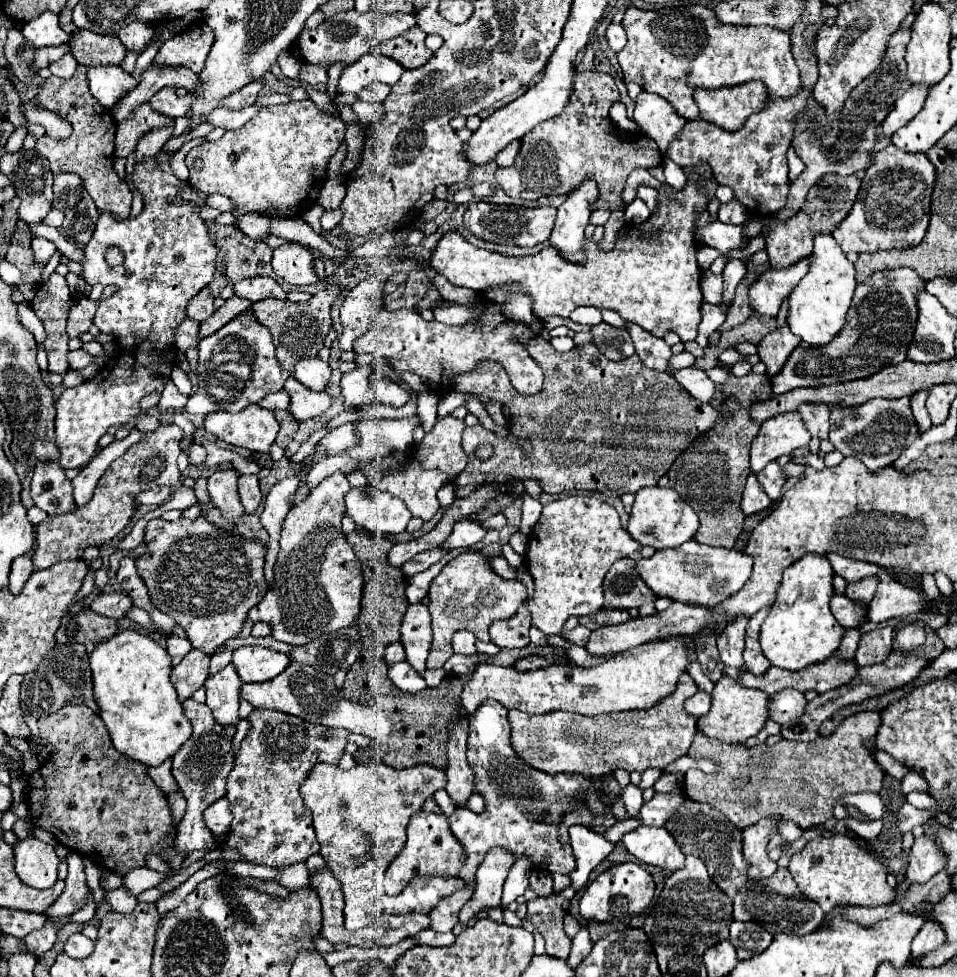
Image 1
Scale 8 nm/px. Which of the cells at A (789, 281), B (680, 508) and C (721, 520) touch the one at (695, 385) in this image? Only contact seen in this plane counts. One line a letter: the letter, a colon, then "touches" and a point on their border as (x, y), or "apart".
A: apart
B: apart
C: touches (712, 394)

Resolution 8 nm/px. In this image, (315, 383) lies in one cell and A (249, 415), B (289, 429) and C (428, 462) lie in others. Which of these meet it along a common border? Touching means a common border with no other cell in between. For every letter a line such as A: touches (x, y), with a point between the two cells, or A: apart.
A: apart
B: apart
C: apart

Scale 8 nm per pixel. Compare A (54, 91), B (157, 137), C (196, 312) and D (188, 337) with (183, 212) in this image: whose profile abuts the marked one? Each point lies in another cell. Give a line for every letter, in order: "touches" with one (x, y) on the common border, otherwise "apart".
A: touches (113, 213)
B: touches (149, 156)
C: touches (192, 299)
D: touches (176, 336)

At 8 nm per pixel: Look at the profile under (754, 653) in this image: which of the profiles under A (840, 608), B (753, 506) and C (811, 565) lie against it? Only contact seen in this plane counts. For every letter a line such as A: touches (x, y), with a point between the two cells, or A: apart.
A: apart
B: apart
C: touches (758, 640)

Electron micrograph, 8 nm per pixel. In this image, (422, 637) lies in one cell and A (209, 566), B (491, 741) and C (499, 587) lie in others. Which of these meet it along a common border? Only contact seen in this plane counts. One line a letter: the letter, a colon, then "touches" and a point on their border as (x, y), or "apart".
A: apart
B: apart
C: touches (432, 635)

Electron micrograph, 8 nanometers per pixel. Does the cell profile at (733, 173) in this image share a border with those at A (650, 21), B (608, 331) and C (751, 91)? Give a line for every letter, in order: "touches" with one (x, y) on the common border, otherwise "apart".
A: touches (785, 99)
B: apart
C: touches (734, 130)

